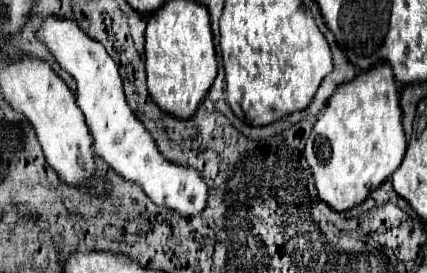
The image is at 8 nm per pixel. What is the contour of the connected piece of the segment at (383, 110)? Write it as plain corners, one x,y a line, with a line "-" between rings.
380,62
370,70
356,74
354,80
338,86
318,116
304,154
314,176
318,198
336,212
362,204
368,194
400,166
406,138
398,98
398,84
392,76
390,64

